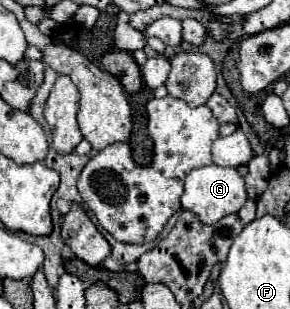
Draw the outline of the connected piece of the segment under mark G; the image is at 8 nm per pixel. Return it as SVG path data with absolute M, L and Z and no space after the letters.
M207 165L193 169L185 179L185 193L181 195L181 209L193 211L201 223L215 225L225 215L235 215L247 201L245 181L233 167Z

